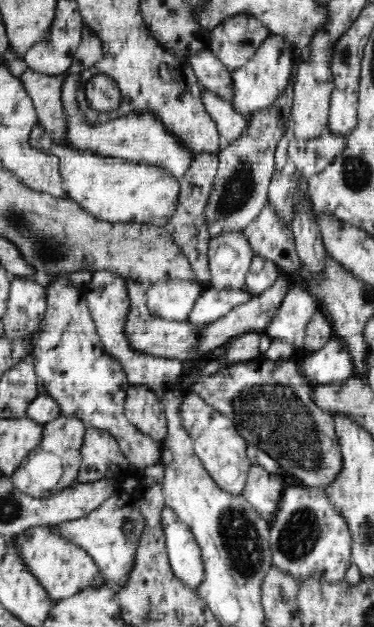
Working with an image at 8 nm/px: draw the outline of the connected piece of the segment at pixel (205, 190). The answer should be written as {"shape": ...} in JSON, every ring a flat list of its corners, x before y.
{"shape":[[217,153,193,154,192,167,178,181,180,183,180,195,178,195,178,207,168,225,164,227,170,234,176,245,180,246,182,253,190,260,195,280,201,284,207,284,211,278,209,268,209,242,210,235,207,234,206,220,203,208,206,207,208,197,214,189,214,179,219,169,219,156]]}

